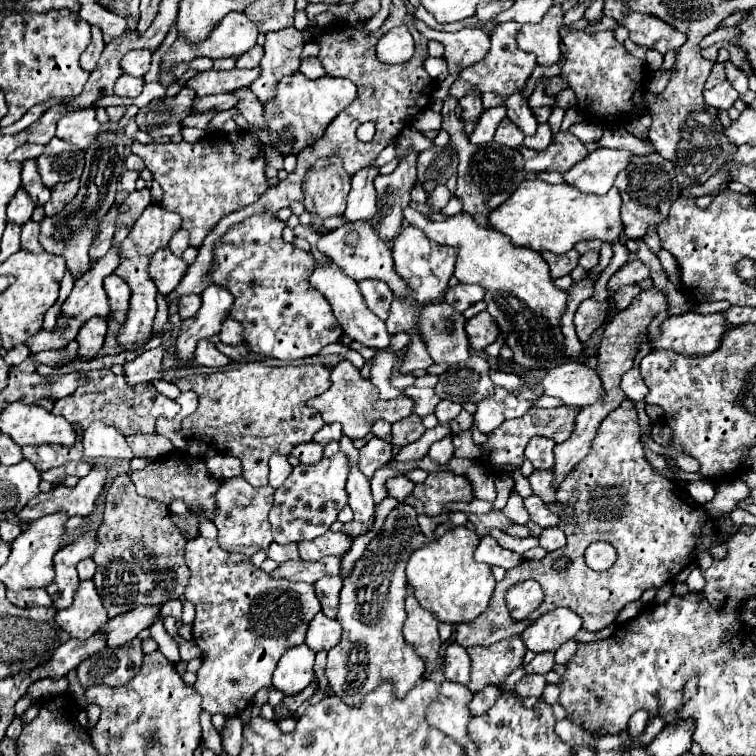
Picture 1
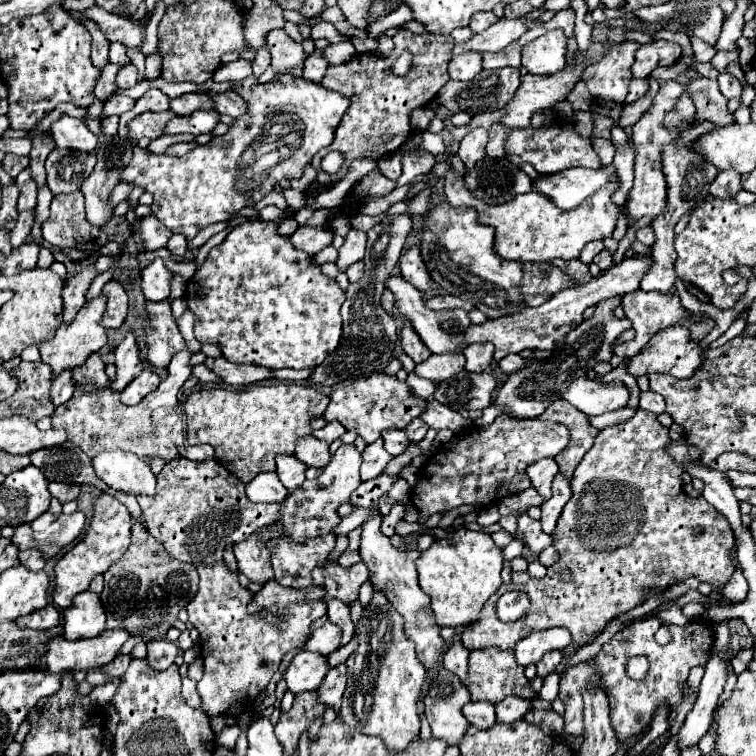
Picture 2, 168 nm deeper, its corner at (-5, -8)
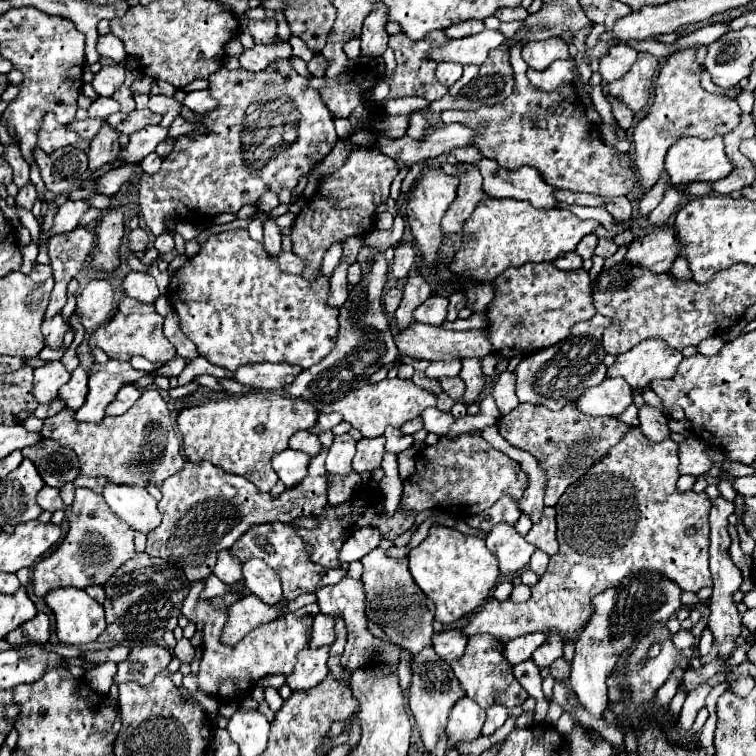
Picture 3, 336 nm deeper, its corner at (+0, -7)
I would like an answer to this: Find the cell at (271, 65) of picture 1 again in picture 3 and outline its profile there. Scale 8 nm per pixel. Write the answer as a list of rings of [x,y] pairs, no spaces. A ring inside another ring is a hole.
[[[276,19],[250,21],[248,29],[250,29],[250,35],[254,37],[254,43],[258,43],[258,45],[274,45],[274,39],[276,39]]]

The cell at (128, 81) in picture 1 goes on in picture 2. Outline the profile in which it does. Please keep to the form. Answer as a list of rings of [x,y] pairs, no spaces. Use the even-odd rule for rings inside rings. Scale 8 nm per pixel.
[[[113,96],[113,100],[107,100],[103,106],[103,116],[121,116],[123,112],[129,112],[135,106],[135,100],[129,96]]]

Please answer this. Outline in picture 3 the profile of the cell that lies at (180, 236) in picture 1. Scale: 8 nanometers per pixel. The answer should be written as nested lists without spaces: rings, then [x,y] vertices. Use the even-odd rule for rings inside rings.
[[[170,233],[158,235],[156,241],[154,241],[154,247],[156,247],[160,253],[170,253],[170,251],[174,251],[174,237],[172,237]]]

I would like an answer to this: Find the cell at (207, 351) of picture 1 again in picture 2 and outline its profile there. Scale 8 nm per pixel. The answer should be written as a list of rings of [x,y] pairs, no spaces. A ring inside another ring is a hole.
[[[215,358],[213,372],[219,374],[231,386],[247,386],[247,384],[275,378],[273,370],[269,368],[253,366],[253,364],[233,364],[233,362],[227,362],[225,358]]]

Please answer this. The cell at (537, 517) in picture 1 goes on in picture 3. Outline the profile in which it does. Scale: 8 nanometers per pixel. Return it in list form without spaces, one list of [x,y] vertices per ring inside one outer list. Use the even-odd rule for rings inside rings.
[[[500,523],[496,525],[488,539],[486,545],[490,547],[492,553],[496,553],[498,561],[500,561],[500,571],[506,573],[516,573],[520,569],[524,569],[530,563],[532,553],[536,551],[534,545],[530,545],[516,529],[514,525],[508,523]]]

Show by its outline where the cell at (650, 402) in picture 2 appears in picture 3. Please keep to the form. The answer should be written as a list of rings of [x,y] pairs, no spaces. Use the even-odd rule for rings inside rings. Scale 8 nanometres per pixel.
[[[644,403],[640,407],[638,415],[640,415],[640,429],[644,431],[644,435],[648,435],[648,439],[660,441],[660,439],[666,439],[670,435],[670,429],[666,425],[668,419],[660,409]]]

